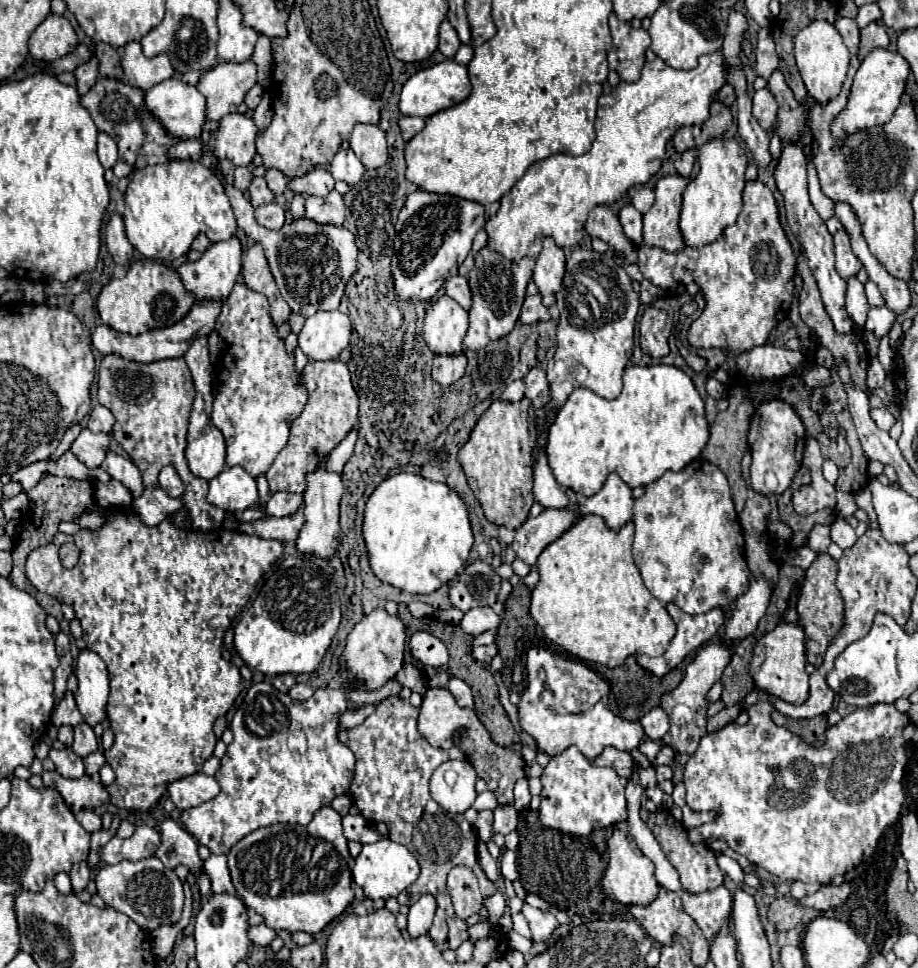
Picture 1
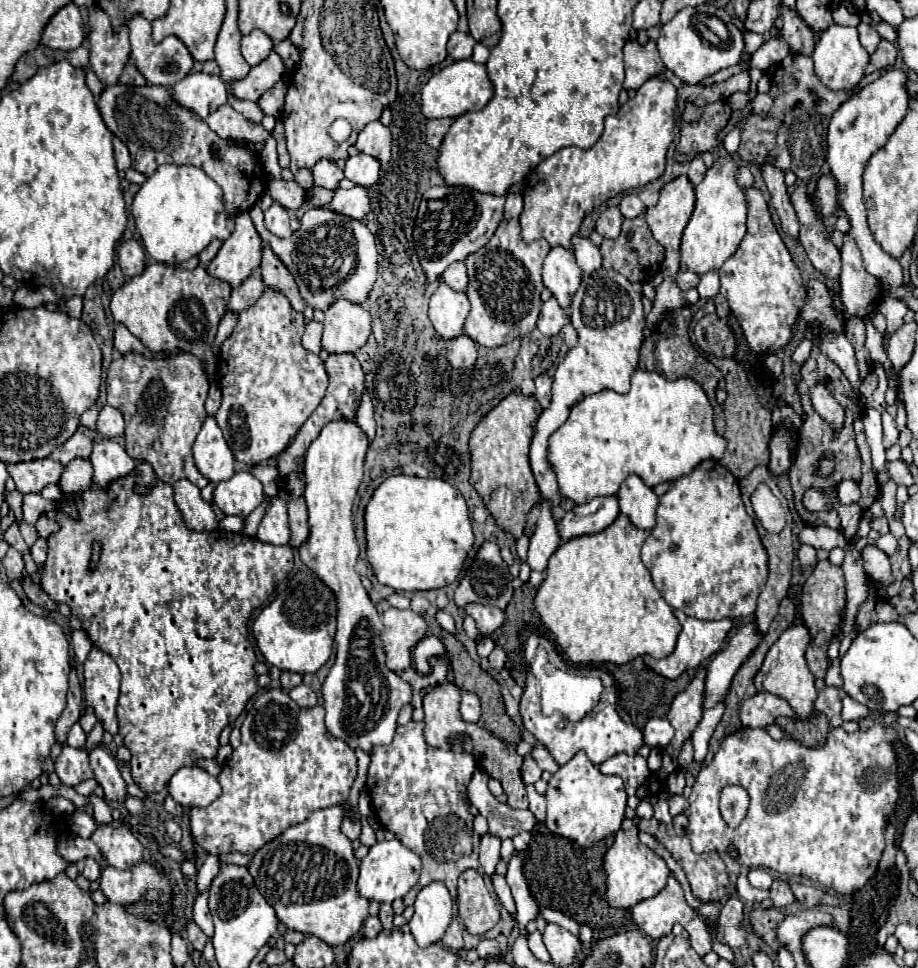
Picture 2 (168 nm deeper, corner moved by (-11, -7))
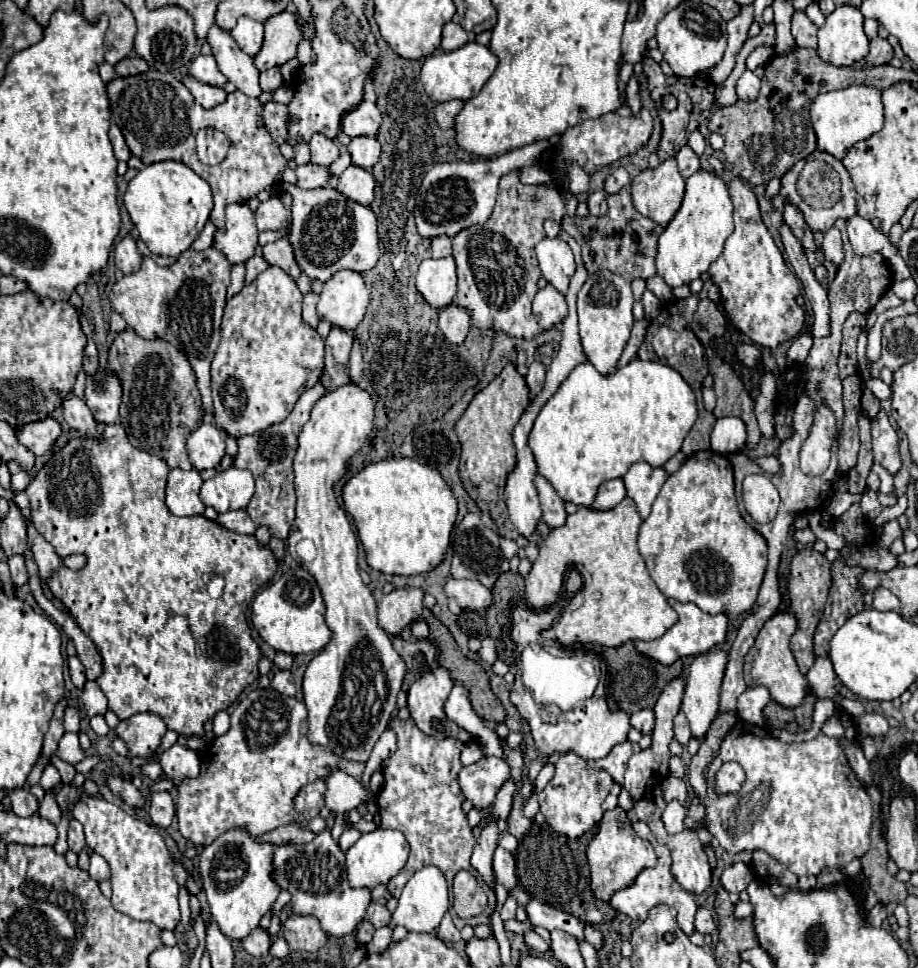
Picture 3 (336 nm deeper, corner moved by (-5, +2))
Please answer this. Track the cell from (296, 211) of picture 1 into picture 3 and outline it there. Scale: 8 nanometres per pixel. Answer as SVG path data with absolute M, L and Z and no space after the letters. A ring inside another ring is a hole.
M342 152L342 154L340 154L340 158L338 158L334 164L330 164L330 174L340 176L340 174L350 166L350 164L352 164L350 154L348 154L348 152Z

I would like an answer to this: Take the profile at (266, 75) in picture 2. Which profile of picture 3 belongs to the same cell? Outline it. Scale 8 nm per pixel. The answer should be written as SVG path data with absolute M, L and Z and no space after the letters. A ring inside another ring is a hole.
M286 8L278 16L270 16L264 22L264 44L254 56L254 64L260 72L282 66L296 56L296 46L304 40L302 18L296 8Z

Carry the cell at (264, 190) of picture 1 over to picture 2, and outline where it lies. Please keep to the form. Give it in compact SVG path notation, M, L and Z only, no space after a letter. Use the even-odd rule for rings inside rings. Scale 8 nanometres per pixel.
M268 179L266 193L282 205L284 209L298 209L306 201L306 191L296 181L284 181L284 179Z

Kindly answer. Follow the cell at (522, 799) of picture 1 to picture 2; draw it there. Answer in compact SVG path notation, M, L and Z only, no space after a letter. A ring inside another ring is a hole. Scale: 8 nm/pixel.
M526 757L524 759L524 765L522 765L522 779L526 785L534 785L542 775L542 769L536 765L536 761L532 757Z

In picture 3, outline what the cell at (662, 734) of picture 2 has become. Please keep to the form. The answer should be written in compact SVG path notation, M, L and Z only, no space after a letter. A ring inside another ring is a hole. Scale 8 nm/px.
M642 710L642 712L634 712L630 716L630 724L640 730L642 734L650 734L652 728L654 728L654 712L652 710Z

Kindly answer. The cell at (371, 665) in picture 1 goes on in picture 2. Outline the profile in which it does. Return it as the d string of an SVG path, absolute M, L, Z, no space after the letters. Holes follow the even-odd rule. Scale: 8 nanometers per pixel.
M390 607L382 615L384 633L380 633L380 641L386 653L386 665L394 673L402 673L410 669L412 657L410 649L424 637L426 621L422 615L414 613L412 609L400 611Z

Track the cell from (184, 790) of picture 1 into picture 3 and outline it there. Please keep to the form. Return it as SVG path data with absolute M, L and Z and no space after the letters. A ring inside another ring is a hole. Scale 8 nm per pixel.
M176 742L174 746L170 746L168 750L164 750L160 754L160 764L162 764L166 778L170 778L174 782L180 782L184 778L194 778L200 774L198 754L186 746L182 746L180 742Z

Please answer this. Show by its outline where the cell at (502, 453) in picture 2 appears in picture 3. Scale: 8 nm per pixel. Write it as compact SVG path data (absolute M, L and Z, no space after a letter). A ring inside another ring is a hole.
M510 362L484 390L480 390L472 398L466 412L456 422L456 434L462 446L460 468L458 468L462 486L470 494L470 498L478 504L478 508L490 514L490 518L498 526L498 534L510 540L516 540L518 532L508 518L502 494L506 476L516 466L512 430L518 424L522 412L528 408L528 404L530 404L530 392L526 380L516 372L516 366Z

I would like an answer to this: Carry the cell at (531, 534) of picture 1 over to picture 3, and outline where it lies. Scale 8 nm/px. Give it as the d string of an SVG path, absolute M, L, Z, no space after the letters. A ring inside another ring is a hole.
M614 478L614 480L604 482L604 484L598 488L598 494L596 494L596 500L594 500L592 508L594 508L594 510L610 510L610 508L614 508L618 502L622 502L624 498L626 498L624 480L622 480L622 478Z

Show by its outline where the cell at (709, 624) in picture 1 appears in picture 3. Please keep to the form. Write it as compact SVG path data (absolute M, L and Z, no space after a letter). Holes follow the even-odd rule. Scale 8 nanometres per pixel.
M670 600L670 606L674 606L674 610L678 612L680 620L660 638L644 642L644 640L634 640L634 646L638 648L638 652L658 660L660 664L672 664L682 656L698 656L698 654L706 654L710 648L714 648L716 644L722 644L726 638L726 628L728 628L728 618L724 614L706 614L702 612L696 604L682 604L676 600Z

